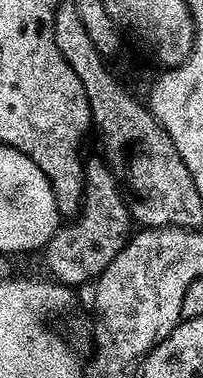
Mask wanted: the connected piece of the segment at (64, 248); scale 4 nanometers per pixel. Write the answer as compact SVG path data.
M89 162L84 168L84 202L81 203L80 210L71 221L57 229L54 237L50 237L42 249L44 267L49 271L45 272L55 282L73 289L79 288L79 283L91 284L100 278L106 265L110 265L110 261L114 261L114 257L118 257L121 249L128 244L134 227L125 192L117 176L112 174L112 168L107 162L99 162Z

